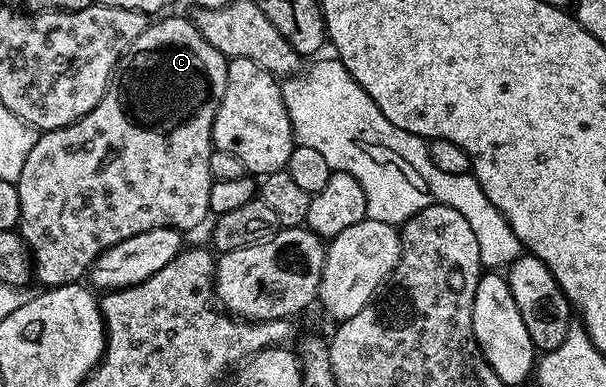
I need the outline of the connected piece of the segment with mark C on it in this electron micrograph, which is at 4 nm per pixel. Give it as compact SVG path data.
M170 16L167 20L158 20L147 23L144 34L140 34L140 38L136 38L136 42L132 42L132 46L128 46L125 54L118 59L118 65L114 68L114 73L110 75L110 82L104 90L104 98L100 98L98 103L92 111L84 114L76 122L72 122L63 128L57 128L51 132L42 132L39 135L36 146L32 146L32 154L28 154L27 160L24 161L24 170L20 173L18 179L18 193L20 194L20 222L17 226L17 231L20 233L26 245L30 247L30 257L34 260L34 280L37 283L42 283L46 288L59 288L62 284L71 283L72 276L70 276L70 244L98 244L97 246L109 246L116 242L124 242L124 238L132 238L132 234L144 234L144 230L156 230L157 228L176 228L179 230L187 230L186 228L198 228L205 222L206 216L211 215L210 203L208 202L208 194L214 185L212 174L208 170L208 158L212 151L212 126L216 118L216 110L220 106L220 102L224 98L224 90L226 89L226 79L228 78L228 70L226 65L228 63L227 57L220 54L220 50L216 50L216 46L212 46L212 42L208 42L208 38L204 38L204 34L200 34L200 30L196 30L193 19L182 16Z

